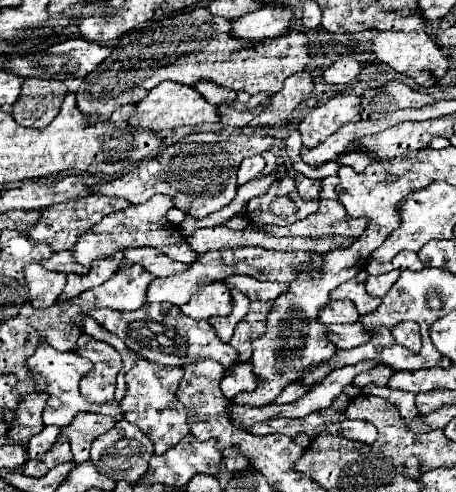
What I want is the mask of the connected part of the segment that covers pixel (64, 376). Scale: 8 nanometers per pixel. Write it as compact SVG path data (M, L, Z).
M44 338L38 342L34 354L26 360L26 366L28 366L28 378L24 382L16 382L16 390L20 394L20 398L24 398L26 394L30 392L36 392L36 378L46 378L46 388L44 392L50 394L49 401L43 411L42 419L45 425L69 425L72 422L72 418L76 416L76 412L98 412L98 414L108 414L112 418L122 418L122 410L120 410L120 404L114 400L114 402L108 402L108 404L90 404L88 400L82 398L80 390L78 390L78 382L82 376L86 376L92 368L92 362L78 356L76 352L60 352L60 350L54 350Z

